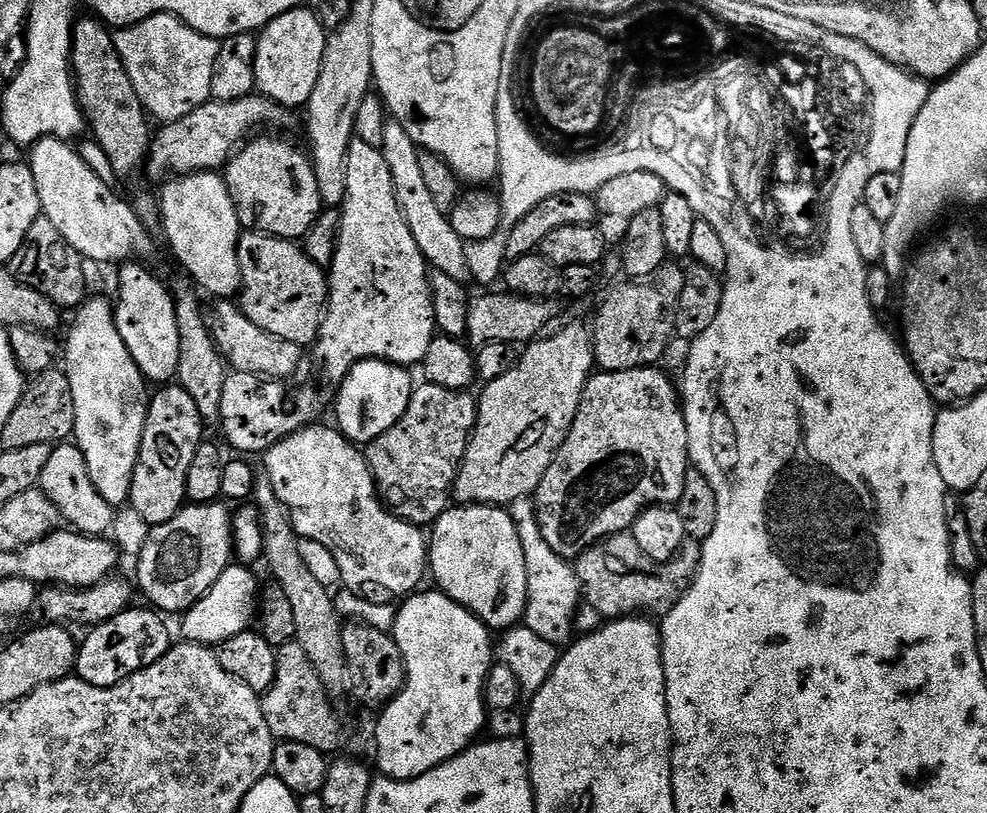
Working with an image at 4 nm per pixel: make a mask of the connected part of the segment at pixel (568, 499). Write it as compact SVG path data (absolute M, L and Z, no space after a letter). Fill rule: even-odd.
M659 367L635 368L634 370L622 370L621 372L597 371L584 387L580 395L578 414L568 431L568 437L562 442L557 450L556 456L550 462L550 470L542 478L542 482L534 493L534 503L537 516L537 524L540 527L542 538L550 546L555 555L561 559L572 562L577 556L581 556L588 548L594 547L596 543L606 539L608 536L619 536L631 529L632 523L653 506L676 506L682 498L683 486L686 483L686 474L690 469L688 458L688 431L684 421L684 409L678 388L671 384L666 377L660 373Z

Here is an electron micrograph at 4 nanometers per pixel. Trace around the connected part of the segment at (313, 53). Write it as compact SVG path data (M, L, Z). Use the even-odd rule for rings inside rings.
M308 6L292 8L286 14L271 20L259 33L256 42L255 91L289 110L303 109L310 94L314 94L315 84L318 83L328 38L329 33L322 21Z

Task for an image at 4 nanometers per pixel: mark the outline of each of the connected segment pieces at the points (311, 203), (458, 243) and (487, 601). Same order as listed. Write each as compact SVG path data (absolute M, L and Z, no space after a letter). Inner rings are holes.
M264 134L253 135L243 147L232 153L223 173L240 227L277 236L280 240L299 241L314 226L322 211L312 161L290 141L260 135Z
M389 122L382 134L380 152L386 158L386 166L390 170L390 178L394 182L394 194L404 219L408 233L414 238L418 250L424 255L425 261L439 275L449 276L461 282L469 279L468 263L466 262L466 241L455 232L449 217L434 203L428 192L426 182L422 179L422 170L418 167L421 149L406 134L401 124Z
M487 504L452 506L440 514L431 532L430 572L440 583L439 591L470 609L489 629L519 625L527 606L526 559L510 512Z

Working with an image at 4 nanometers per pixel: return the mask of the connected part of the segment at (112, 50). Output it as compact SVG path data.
M88 14L85 17L85 20L83 17L73 24L70 37L70 71L76 89L76 101L80 104L80 112L84 115L91 139L106 154L114 174L126 178L134 175L139 168L141 171L154 132L148 129L150 117L138 98L138 90L134 90L134 82L130 82L130 74L126 74L126 66L118 54L109 25L95 15Z

